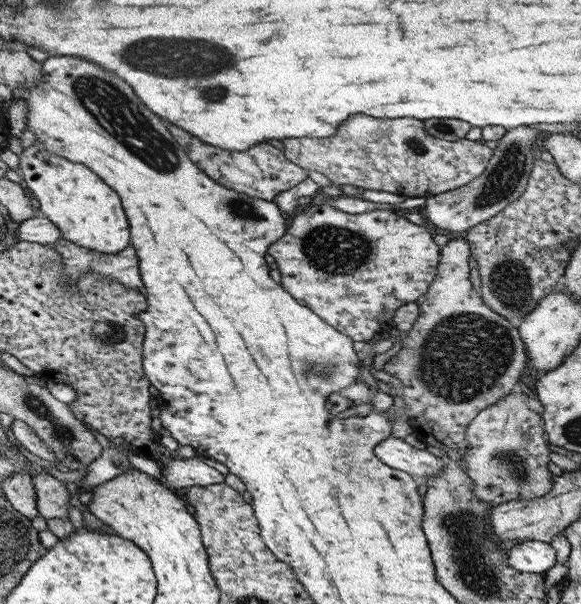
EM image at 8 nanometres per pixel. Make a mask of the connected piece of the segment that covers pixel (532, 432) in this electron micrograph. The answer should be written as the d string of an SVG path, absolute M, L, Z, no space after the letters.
M510 391L470 421L462 459L472 480L472 496L495 507L510 500L534 500L552 490L549 444L540 420L540 414L528 406L528 395Z

